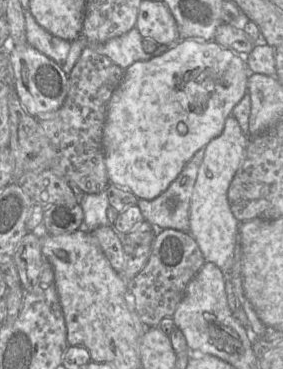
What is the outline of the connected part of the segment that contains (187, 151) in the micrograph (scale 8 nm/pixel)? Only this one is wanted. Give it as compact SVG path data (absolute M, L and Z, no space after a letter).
M178 40L169 45L170 48L160 56L153 57L147 61L138 61L124 70L123 78L112 94L109 101L105 125L103 129L103 149L105 166L109 179L109 184L121 187L132 192L138 199L153 200L161 195L168 186L177 178L179 173L193 155L214 138L220 135L223 130L225 120L231 115L234 106L243 98L247 92L247 73L244 58L247 54L240 54L235 50L228 50L217 44L214 40L203 43L193 40Z

